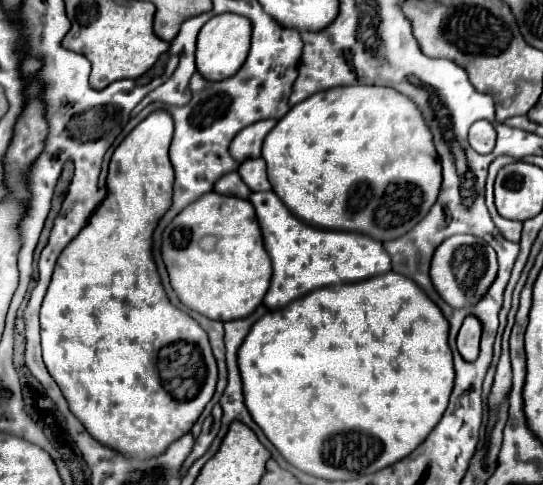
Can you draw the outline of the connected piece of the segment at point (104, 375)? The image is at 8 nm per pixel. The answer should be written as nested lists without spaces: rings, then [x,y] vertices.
[[[156,110],[146,120],[142,120],[118,144],[118,148],[114,150],[114,154],[110,158],[110,166],[108,166],[108,178],[106,178],[108,192],[106,192],[106,198],[96,208],[96,212],[90,216],[90,220],[80,230],[80,234],[62,250],[62,254],[60,254],[60,258],[56,262],[54,274],[52,274],[50,288],[48,288],[46,296],[44,296],[42,310],[40,310],[40,326],[42,326],[40,334],[42,334],[44,364],[46,364],[48,372],[52,374],[52,378],[56,380],[56,384],[60,386],[64,398],[68,400],[70,410],[86,426],[86,430],[90,430],[90,434],[94,434],[94,438],[98,438],[100,442],[106,442],[106,446],[114,446],[122,454],[138,454],[138,458],[142,458],[142,454],[160,454],[174,440],[178,440],[180,436],[190,432],[190,426],[198,420],[198,416],[202,414],[204,406],[210,402],[210,398],[214,394],[214,388],[216,388],[216,378],[218,378],[216,360],[212,356],[212,348],[210,348],[210,342],[206,338],[206,332],[202,330],[202,326],[192,316],[188,316],[186,312],[182,312],[180,308],[170,304],[170,300],[166,296],[166,290],[162,286],[154,256],[152,256],[152,244],[154,244],[152,234],[154,234],[154,230],[158,226],[158,220],[172,206],[174,168],[172,168],[170,158],[168,158],[168,146],[170,146],[170,140],[172,140],[172,132],[174,132],[174,122],[172,122],[170,114],[164,112],[164,110]]]

